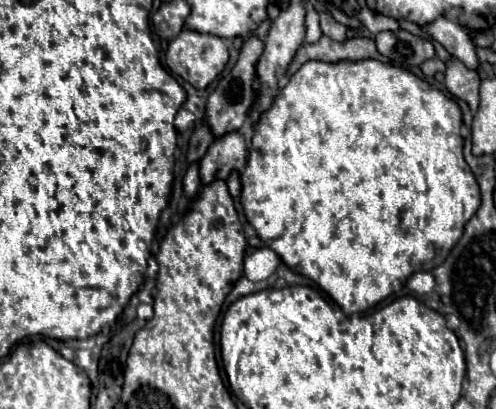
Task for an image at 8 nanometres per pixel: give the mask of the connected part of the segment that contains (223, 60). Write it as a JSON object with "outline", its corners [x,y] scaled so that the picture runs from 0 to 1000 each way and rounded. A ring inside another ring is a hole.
{"outline":[[[367,71],[363,86],[351,100],[343,100],[335,125],[335,159],[343,164],[343,174],[363,183],[371,198],[379,198],[395,218],[419,213],[448,178],[456,154],[460,154],[460,120],[444,90],[395,81],[383,71]]]}

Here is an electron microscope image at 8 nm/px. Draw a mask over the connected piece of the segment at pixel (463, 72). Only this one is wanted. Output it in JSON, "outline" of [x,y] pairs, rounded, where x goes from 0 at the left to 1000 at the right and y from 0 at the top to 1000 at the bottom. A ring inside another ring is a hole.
{"outline":[[[911,144],[899,159],[899,218],[923,237],[935,242],[948,257],[948,271],[960,276],[964,267],[964,213],[968,213],[968,188],[960,174],[944,169],[931,149]]]}

